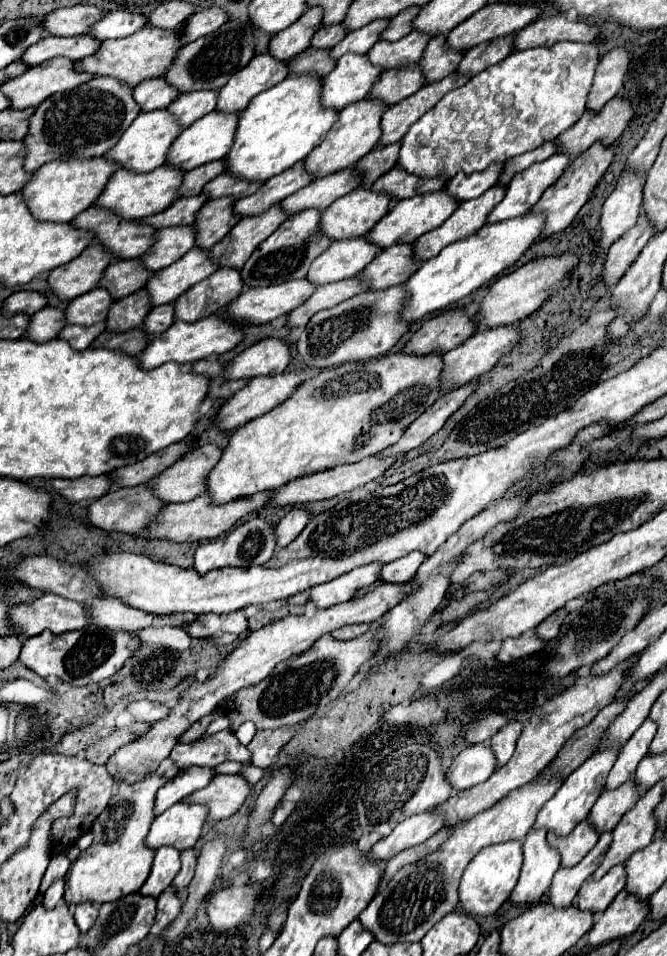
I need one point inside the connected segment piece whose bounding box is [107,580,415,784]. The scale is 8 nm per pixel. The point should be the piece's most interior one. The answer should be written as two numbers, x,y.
254,659

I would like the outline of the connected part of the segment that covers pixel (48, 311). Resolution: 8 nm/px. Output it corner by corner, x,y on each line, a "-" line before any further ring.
47,306
43,310
39,310
31,324
29,324
29,330
25,334
25,338
33,340
33,342
47,342
47,340
53,340
59,336
59,332
65,328
65,312
59,310
59,308
53,308
53,306

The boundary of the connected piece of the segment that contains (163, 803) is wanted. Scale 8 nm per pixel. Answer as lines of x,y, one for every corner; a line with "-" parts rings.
189,768
189,770
181,770
179,774
175,778
171,778
163,788
159,788
157,800
155,800
157,816
161,812
165,812
169,806
173,806
175,802
197,792
197,788
199,790
205,788
215,776
215,768

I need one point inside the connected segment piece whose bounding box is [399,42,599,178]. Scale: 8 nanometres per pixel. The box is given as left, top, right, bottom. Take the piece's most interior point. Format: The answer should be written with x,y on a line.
532,96

